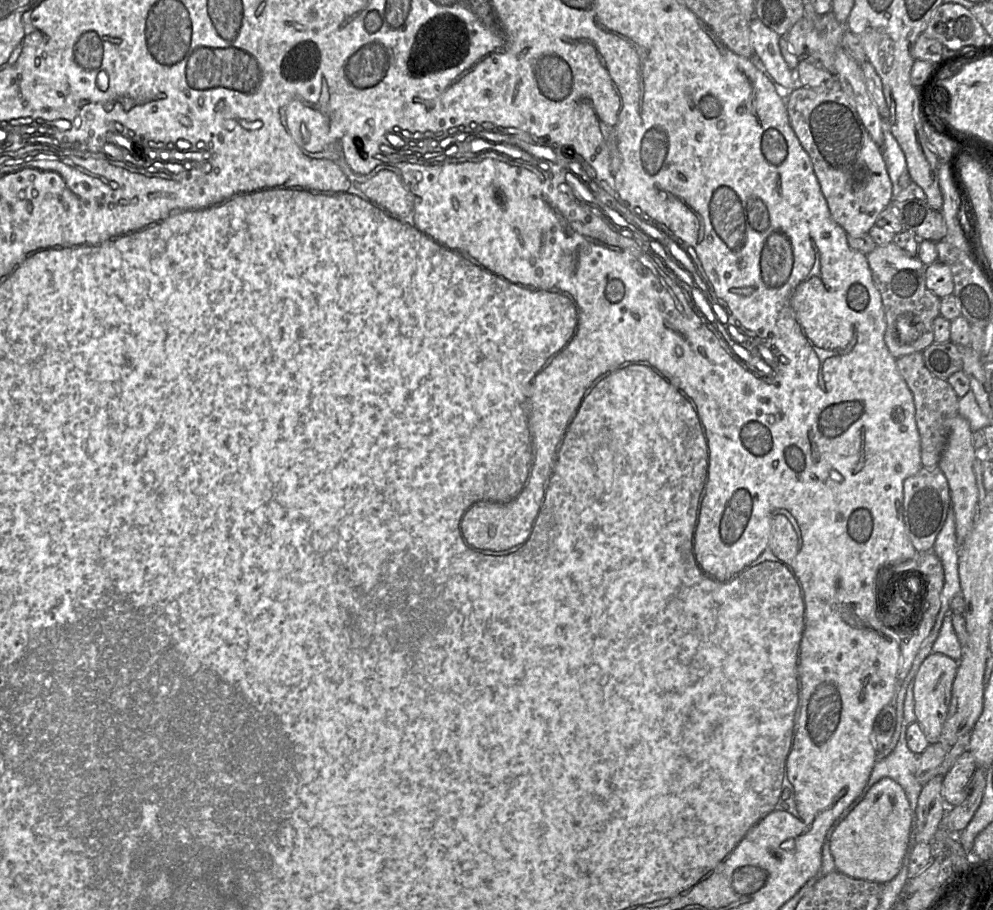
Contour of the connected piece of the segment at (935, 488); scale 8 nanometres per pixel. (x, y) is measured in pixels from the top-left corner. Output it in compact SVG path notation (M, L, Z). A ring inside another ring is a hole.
M938 465L922 467L915 475L904 480L903 490L906 533L919 553L932 550L950 509L950 489L947 478Z

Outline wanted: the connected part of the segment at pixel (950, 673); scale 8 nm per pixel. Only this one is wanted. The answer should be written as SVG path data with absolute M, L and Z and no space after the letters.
M931 653L920 665L914 678L913 696L917 722L929 743L939 741L951 701L952 684L958 670L958 662L941 653Z

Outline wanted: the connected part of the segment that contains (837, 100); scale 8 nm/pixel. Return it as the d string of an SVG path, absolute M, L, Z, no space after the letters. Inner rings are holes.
M797 84L786 99L790 125L812 160L820 190L833 220L847 235L869 233L878 215L893 201L881 147L870 137L842 89L812 89Z

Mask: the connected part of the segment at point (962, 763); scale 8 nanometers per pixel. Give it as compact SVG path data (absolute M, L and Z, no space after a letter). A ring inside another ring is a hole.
M970 751L962 753L954 762L942 781L942 796L948 807L962 803L966 795L966 787L977 768Z

